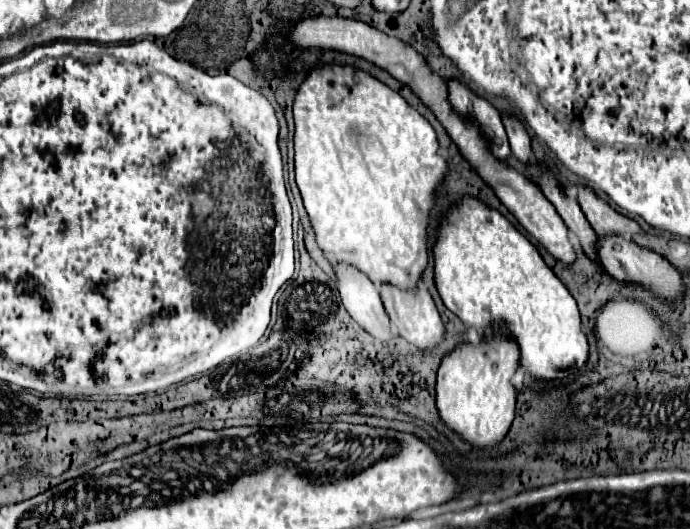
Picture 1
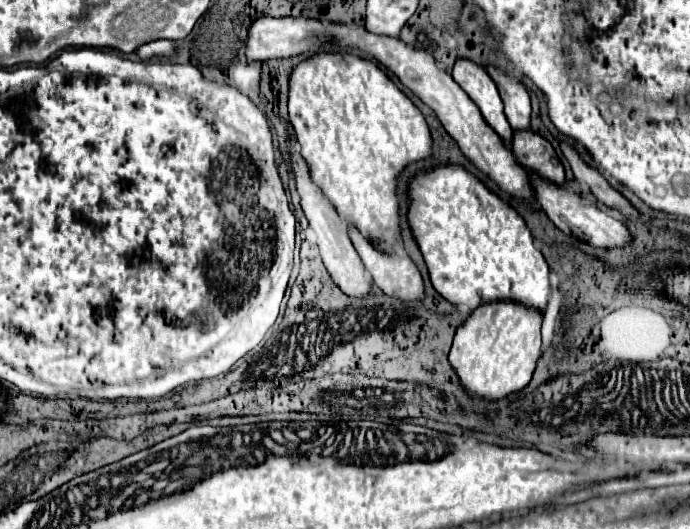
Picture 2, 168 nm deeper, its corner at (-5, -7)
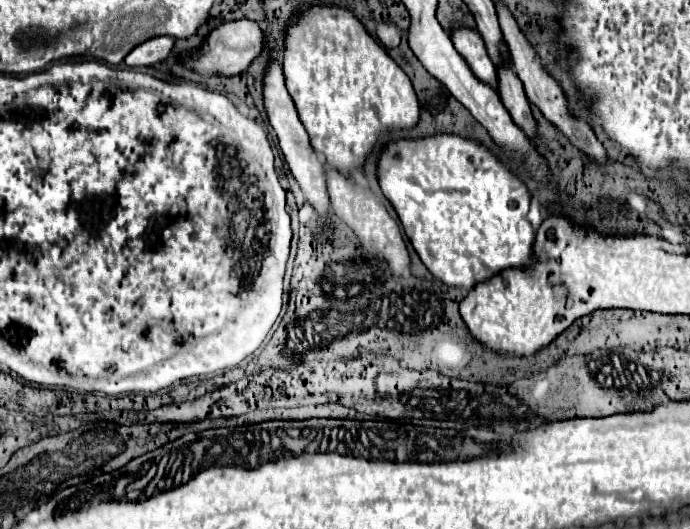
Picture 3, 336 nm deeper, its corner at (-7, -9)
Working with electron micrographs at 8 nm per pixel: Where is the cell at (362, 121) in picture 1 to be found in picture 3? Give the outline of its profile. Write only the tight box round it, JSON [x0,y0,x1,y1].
[284,4,420,174]

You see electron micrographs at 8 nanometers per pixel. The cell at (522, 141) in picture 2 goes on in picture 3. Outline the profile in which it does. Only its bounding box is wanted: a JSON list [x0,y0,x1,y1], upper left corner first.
[498,68,536,138]

